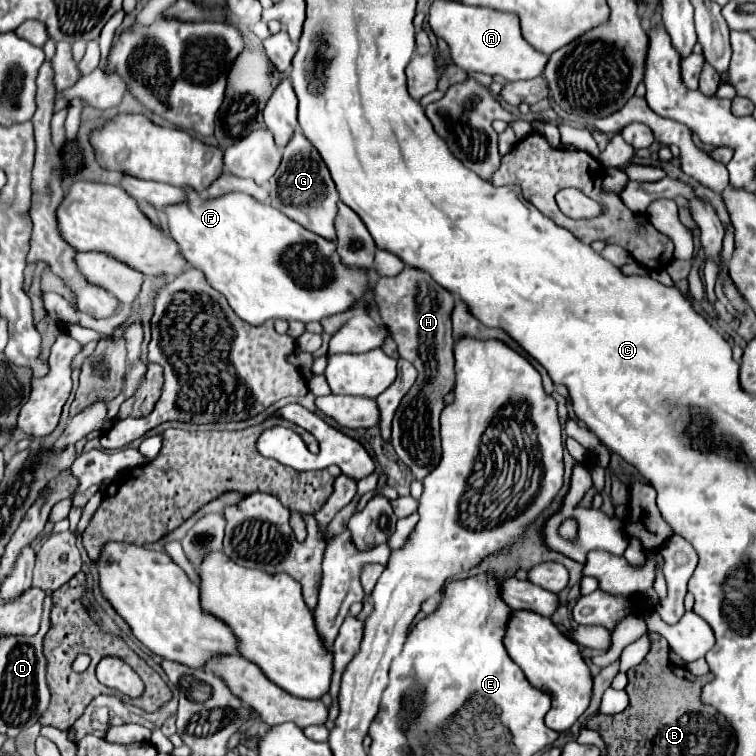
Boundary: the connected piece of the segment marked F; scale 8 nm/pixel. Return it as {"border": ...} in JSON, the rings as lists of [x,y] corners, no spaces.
{"border":[[[187,188],[187,202],[167,206],[163,212],[167,216],[169,236],[179,244],[183,258],[193,268],[201,270],[209,286],[221,292],[235,314],[249,324],[263,324],[269,318],[311,322],[345,312],[353,304],[365,306],[363,298],[369,292],[369,280],[377,276],[375,270],[363,272],[345,268],[335,250],[335,242],[305,230],[283,212],[257,202],[243,192],[231,192],[219,198],[201,198],[199,192]]]}

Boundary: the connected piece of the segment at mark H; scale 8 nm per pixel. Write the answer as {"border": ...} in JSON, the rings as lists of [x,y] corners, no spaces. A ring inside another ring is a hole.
{"border":[[[405,268],[399,276],[379,278],[375,282],[375,302],[383,322],[389,326],[393,340],[397,342],[399,356],[409,360],[419,376],[411,390],[403,396],[393,416],[393,440],[397,456],[411,468],[415,480],[423,480],[441,460],[441,438],[439,438],[439,416],[445,406],[443,396],[455,386],[455,360],[451,336],[451,310],[453,296],[431,280],[429,274]]]}

